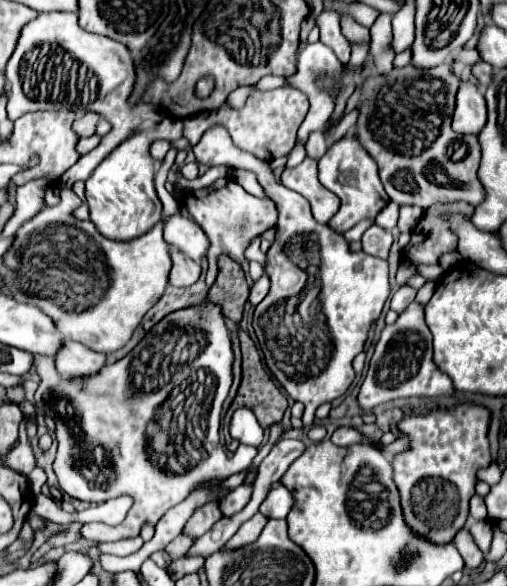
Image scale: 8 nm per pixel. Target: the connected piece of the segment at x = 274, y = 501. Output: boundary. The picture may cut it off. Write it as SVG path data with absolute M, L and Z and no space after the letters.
M278 486L278 488L270 490L266 500L260 504L260 512L266 518L270 518L270 516L272 518L286 518L290 512L290 506L292 506L292 494L284 486Z

